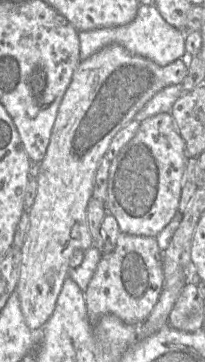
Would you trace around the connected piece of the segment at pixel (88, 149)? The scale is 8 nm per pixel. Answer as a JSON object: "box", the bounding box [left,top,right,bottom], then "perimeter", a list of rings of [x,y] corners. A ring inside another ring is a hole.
{"box":[16,44,188,329],"perimeter":[[[119,44],[108,45],[80,61],[59,106],[46,155],[40,162],[37,195],[29,211],[29,229],[21,248],[21,269],[16,292],[29,329],[42,327],[53,314],[64,281],[68,278],[71,269],[69,262],[74,251],[86,251],[94,245],[87,222],[87,205],[92,197],[97,168],[113,137],[135,119],[135,115],[155,94],[168,86],[180,84],[188,71],[181,58],[166,66],[159,66],[148,58],[130,53]]]}

